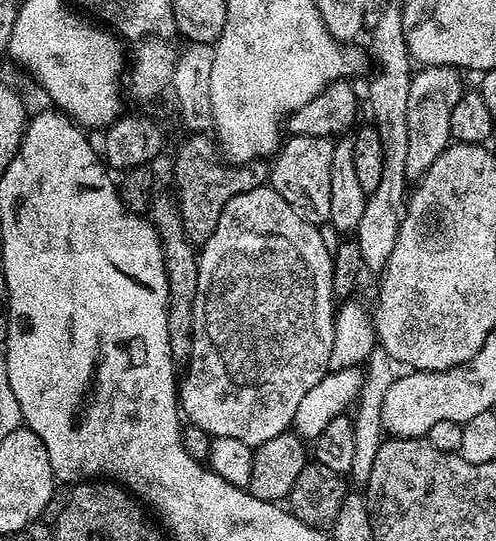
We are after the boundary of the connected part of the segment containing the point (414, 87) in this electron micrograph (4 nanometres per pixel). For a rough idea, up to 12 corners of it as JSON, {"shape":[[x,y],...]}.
{"shape":[[451,66],[410,77],[406,169],[420,179],[451,142],[465,93]]}

